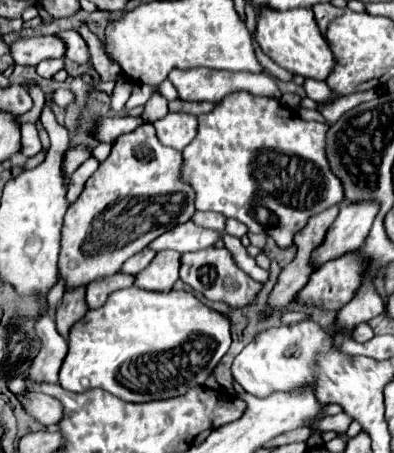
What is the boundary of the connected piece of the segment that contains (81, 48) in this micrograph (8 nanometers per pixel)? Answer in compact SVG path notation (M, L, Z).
M64 30L58 36L64 38L66 42L66 58L78 64L88 64L90 62L90 54L88 54L88 46L82 40L82 36L76 30Z

